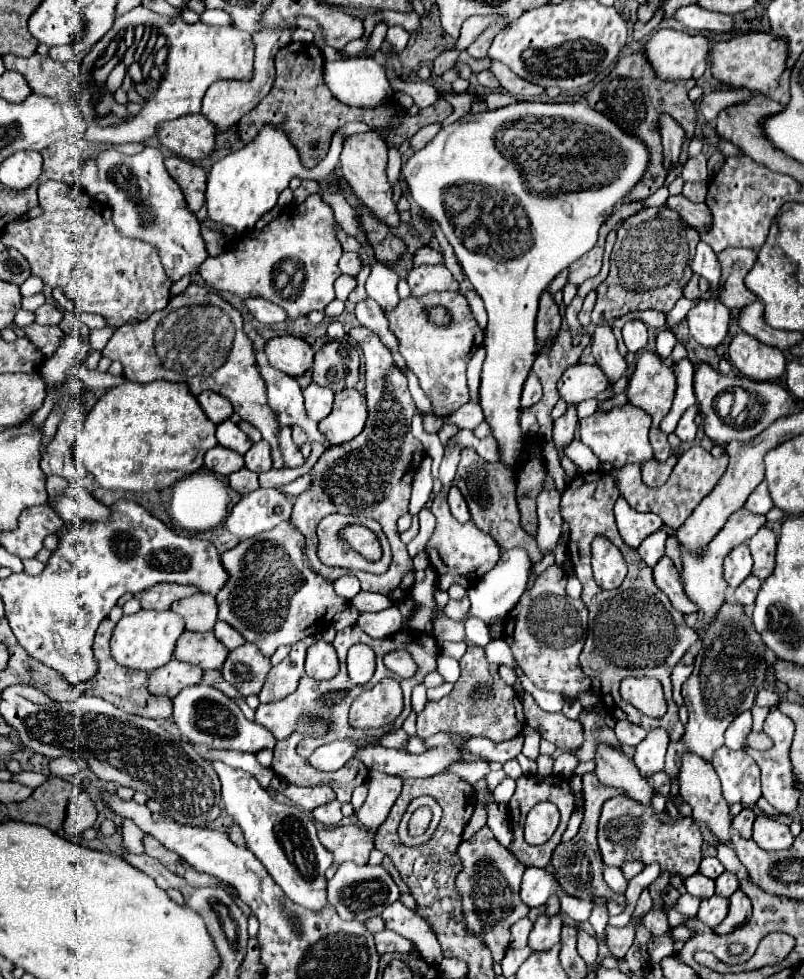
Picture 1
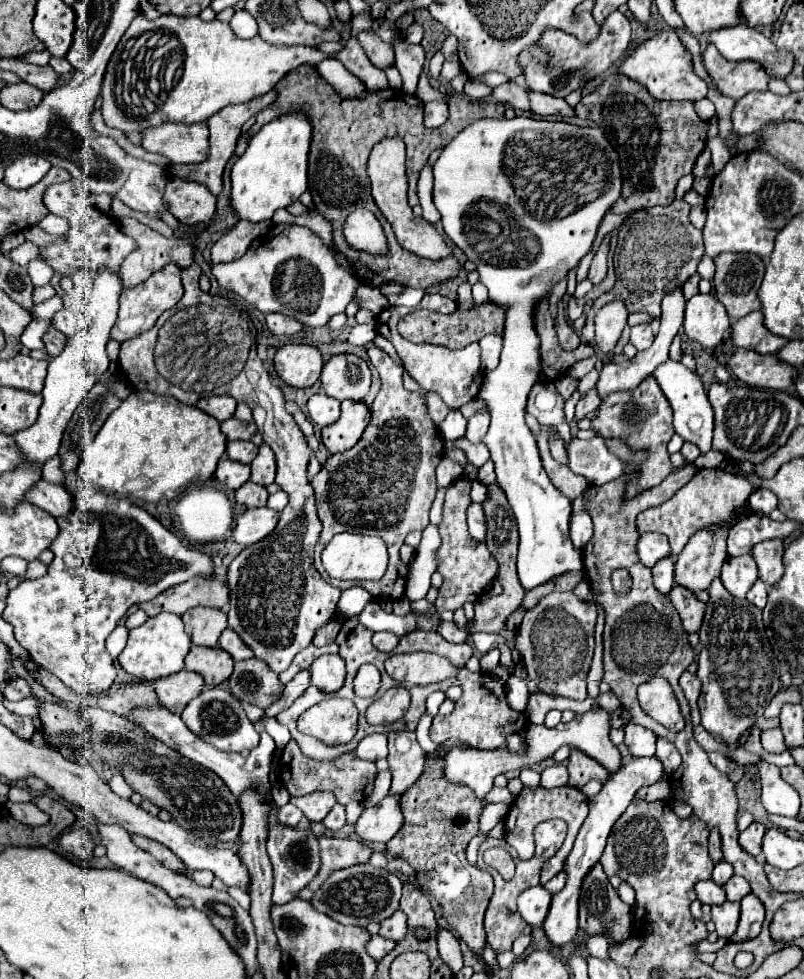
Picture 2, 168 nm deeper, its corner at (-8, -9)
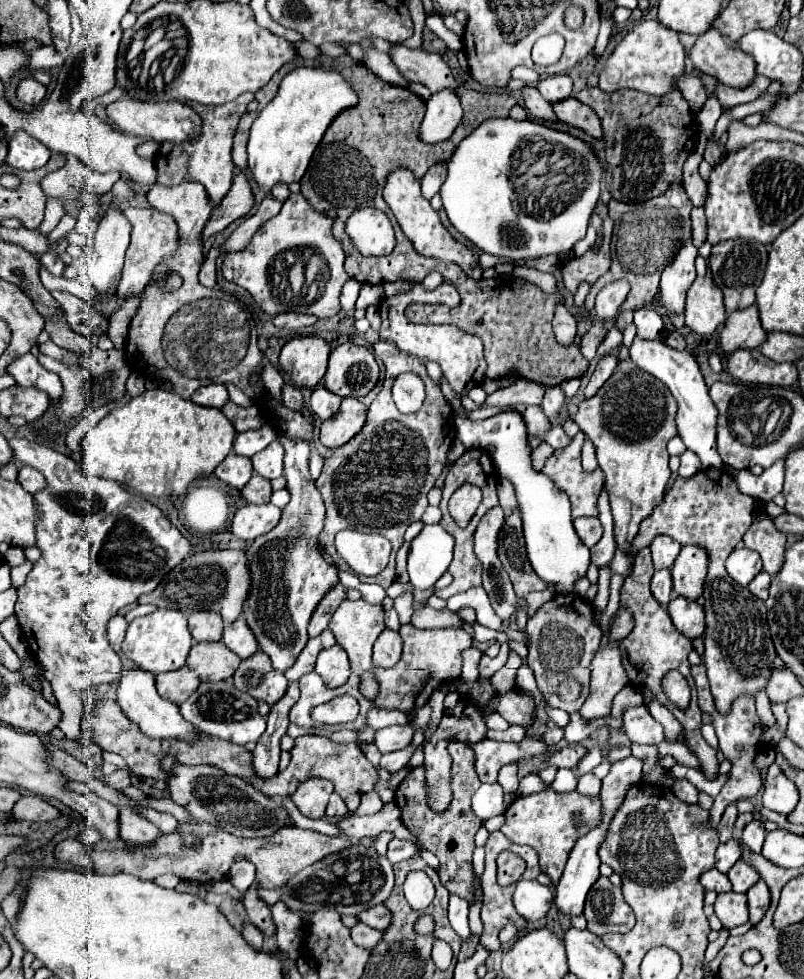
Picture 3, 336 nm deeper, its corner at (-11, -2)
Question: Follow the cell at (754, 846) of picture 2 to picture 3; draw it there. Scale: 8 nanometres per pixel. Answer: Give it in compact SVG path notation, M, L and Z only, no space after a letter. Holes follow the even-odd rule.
M752 821L746 825L744 829L744 835L742 835L742 843L752 851L752 853L760 853L762 849L762 843L764 843L764 837L766 837L766 831L764 831L764 825L762 821Z

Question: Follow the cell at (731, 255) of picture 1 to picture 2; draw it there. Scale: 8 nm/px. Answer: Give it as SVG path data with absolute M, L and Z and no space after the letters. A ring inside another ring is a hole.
M719 254L715 258L715 278L713 278L713 288L715 288L715 294L719 298L719 302L727 308L731 320L739 320L755 310L761 310L761 302L757 298L757 290L761 286L761 280L763 280L763 272L765 272L765 266L763 266L763 260L755 254Z

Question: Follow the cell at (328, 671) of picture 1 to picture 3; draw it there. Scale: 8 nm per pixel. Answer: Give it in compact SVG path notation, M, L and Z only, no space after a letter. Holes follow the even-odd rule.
M334 645L330 649L324 649L318 655L314 671L322 677L322 681L330 689L336 689L336 687L344 685L344 681L350 677L350 665L348 665L346 651L338 645Z

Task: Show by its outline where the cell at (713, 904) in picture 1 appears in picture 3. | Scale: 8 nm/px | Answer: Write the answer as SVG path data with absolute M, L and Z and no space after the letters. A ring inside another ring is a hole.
M734 891L728 893L718 893L718 899L714 903L714 911L722 925L726 929L738 927L748 921L748 905L746 905L746 895L738 895Z

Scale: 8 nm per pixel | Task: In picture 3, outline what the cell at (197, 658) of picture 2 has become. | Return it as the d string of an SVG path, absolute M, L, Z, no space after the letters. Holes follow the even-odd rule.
M222 641L194 643L188 655L188 667L198 673L200 681L224 681L234 675L242 659Z

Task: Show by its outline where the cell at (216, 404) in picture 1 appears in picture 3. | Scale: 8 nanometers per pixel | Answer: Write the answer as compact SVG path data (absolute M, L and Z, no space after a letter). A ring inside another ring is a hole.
M212 383L212 385L206 385L206 387L200 387L192 397L190 397L194 403L198 405L204 405L204 407L222 407L226 401L228 401L228 391L224 385L218 385L218 383Z

